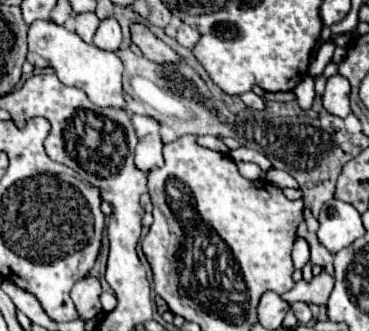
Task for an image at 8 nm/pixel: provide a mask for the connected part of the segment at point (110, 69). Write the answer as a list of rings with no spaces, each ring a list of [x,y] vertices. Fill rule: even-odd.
[[[49,20],[33,22],[29,26],[27,62],[31,62],[37,68],[51,66],[63,84],[81,88],[95,106],[127,110],[127,102],[123,100],[123,84],[121,84],[123,62],[119,60],[119,56],[113,52],[99,50],[93,44],[85,44],[75,32],[69,32],[65,26],[53,24]]]

